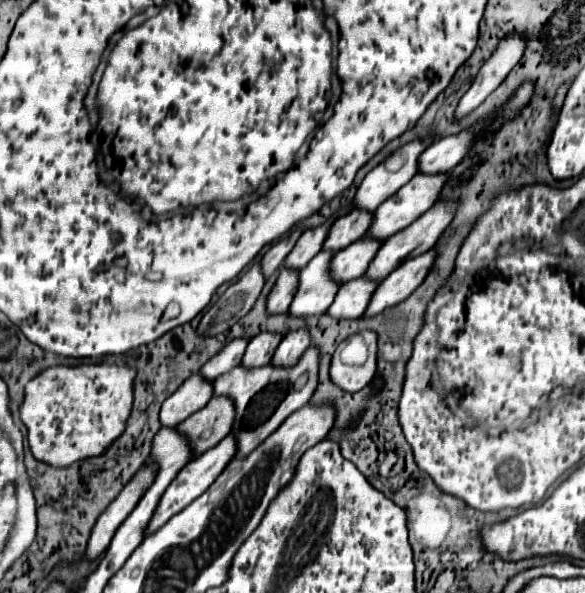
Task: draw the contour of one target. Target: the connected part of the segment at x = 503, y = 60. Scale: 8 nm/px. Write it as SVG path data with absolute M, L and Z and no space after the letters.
M508 34L504 40L500 40L500 46L492 54L492 58L480 68L480 72L474 78L470 90L460 98L456 112L454 112L454 118L462 120L472 110L476 110L486 100L486 96L502 84L502 80L518 64L522 54L524 54L522 36Z

